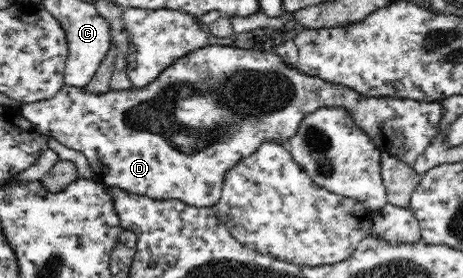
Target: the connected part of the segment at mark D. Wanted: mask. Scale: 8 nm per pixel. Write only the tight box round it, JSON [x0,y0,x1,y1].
[20,45,446,207]

